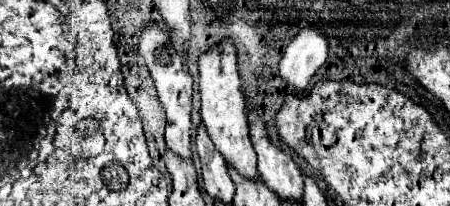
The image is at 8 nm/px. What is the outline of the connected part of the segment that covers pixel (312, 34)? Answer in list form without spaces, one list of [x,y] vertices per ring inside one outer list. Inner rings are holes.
[[[313,27],[301,29],[297,37],[287,45],[279,63],[279,73],[295,89],[297,95],[307,89],[315,71],[325,63],[327,49],[327,39]]]

